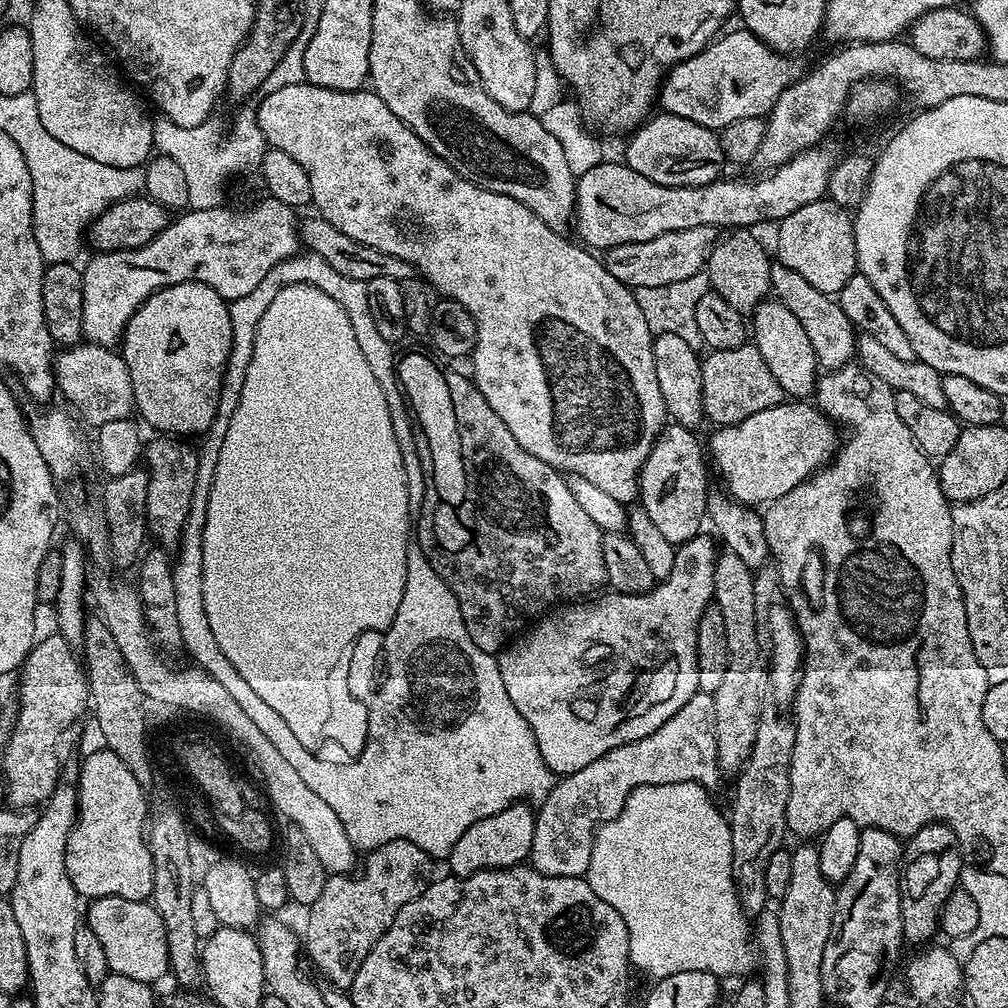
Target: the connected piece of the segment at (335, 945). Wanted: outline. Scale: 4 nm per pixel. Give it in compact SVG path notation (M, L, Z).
M391 840L365 856L368 857L365 860L363 857L360 876L329 875L322 894L307 909L308 925L302 931L302 948L307 959L308 956L312 959L331 987L341 990L351 989L358 966L366 962L366 954L390 930L398 910L426 891L433 875L433 861L428 853L409 840Z

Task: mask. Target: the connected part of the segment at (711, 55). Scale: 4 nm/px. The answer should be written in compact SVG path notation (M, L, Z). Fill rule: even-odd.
M739 31L717 35L698 54L672 65L658 93L659 107L664 107L661 109L667 115L690 118L698 126L723 130L730 122L738 122L738 118L767 117L782 90L800 79L802 69L791 55L771 48L750 31Z

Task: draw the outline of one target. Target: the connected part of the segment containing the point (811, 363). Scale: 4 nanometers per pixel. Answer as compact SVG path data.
M775 298L763 300L750 316L750 340L755 344L762 362L766 362L774 382L788 398L808 398L815 393L818 379L818 365L814 346L810 346L810 337L802 330L802 322L786 310L786 306Z

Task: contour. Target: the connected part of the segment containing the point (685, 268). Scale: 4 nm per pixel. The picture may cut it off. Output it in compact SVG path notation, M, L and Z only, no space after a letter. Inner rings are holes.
M704 225L681 232L667 232L658 238L650 238L650 242L614 246L603 253L604 268L610 270L618 282L627 284L633 290L682 282L707 265L708 256L718 240L716 234L715 227Z

